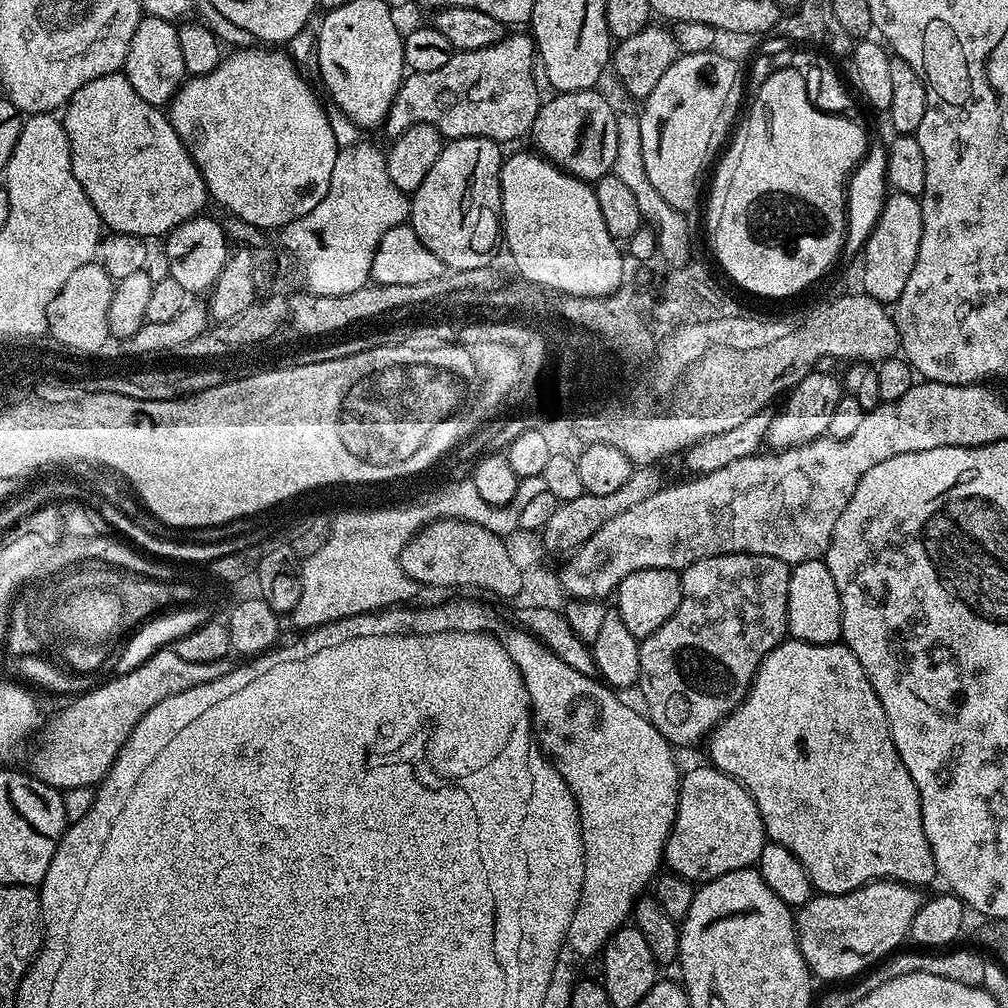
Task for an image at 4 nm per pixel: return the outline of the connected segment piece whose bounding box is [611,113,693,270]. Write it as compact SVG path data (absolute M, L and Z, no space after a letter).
M630 113L617 115L616 125L618 126L618 154L614 154L611 175L617 176L634 194L641 217L656 233L656 251L659 259L664 259L669 264L669 269L684 268L693 259L692 232L688 229L689 217L683 212L674 210L674 206L670 206L670 202L666 202L666 198L662 198L662 194L654 190L650 177L646 175L646 162L642 158L642 126L639 115Z

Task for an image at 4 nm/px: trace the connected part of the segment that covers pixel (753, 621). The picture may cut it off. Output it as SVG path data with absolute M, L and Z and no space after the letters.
M745 552L707 556L680 572L682 598L678 610L654 634L640 641L638 689L644 695L643 707L652 725L669 744L703 741L744 701L766 654L783 644L788 636L789 582L790 565L786 562Z

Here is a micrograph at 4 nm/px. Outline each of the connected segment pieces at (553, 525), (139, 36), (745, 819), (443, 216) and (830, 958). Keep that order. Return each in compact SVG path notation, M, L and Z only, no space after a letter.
M639 465L633 469L629 481L611 494L590 495L584 493L578 498L563 501L557 505L553 517L547 522L541 531L541 539L547 551L577 549L585 543L594 533L598 532L604 524L612 521L618 514L625 513L633 506L652 498L654 494L661 491L666 486L664 474L659 469L659 465Z
M145 15L143 19L136 20L134 38L130 38L122 71L130 86L134 86L134 90L138 90L138 94L146 98L146 102L164 106L176 96L178 89L186 80L182 46L178 46L177 25L173 21L163 20L157 16Z
M692 768L680 778L678 810L664 847L663 863L677 876L693 882L707 882L734 870L753 867L759 861L766 843L764 823L754 798L734 778L716 768Z
M464 136L460 140L445 143L438 154L438 162L430 166L430 174L418 190L411 193L410 226L418 238L442 261L445 269L457 272L474 270L493 262L497 255L496 240L502 236L502 217L500 214L500 156L501 145L495 140L483 140L480 136Z
M874 880L871 884L863 884L847 894L813 895L794 916L800 953L808 964L809 972L813 977L820 979L821 976L824 980L832 980L828 982L848 982L867 973L877 962L893 955L903 945L900 943L909 939L914 914L918 914L925 901L920 892L919 887L910 884L901 884L894 880Z

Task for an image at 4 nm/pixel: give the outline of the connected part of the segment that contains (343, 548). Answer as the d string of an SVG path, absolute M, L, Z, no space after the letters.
M391 506L376 508L373 512L344 512L331 521L328 540L312 557L303 561L300 577L302 578L302 598L298 606L290 613L290 620L299 630L320 628L332 620L341 620L347 616L361 616L363 612L378 612L385 608L403 605L418 591L416 581L409 580L400 565L400 555L405 544L424 527L422 518L408 514L396 516Z

